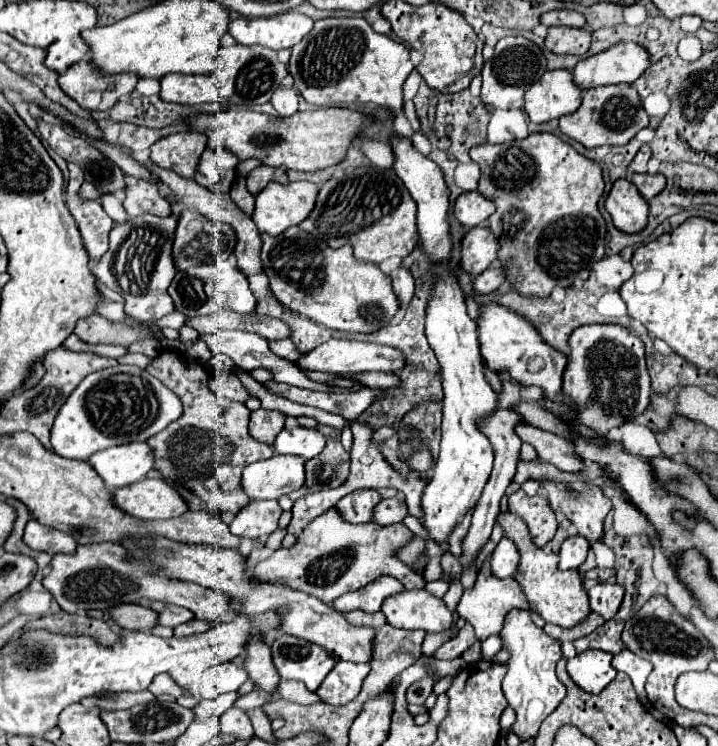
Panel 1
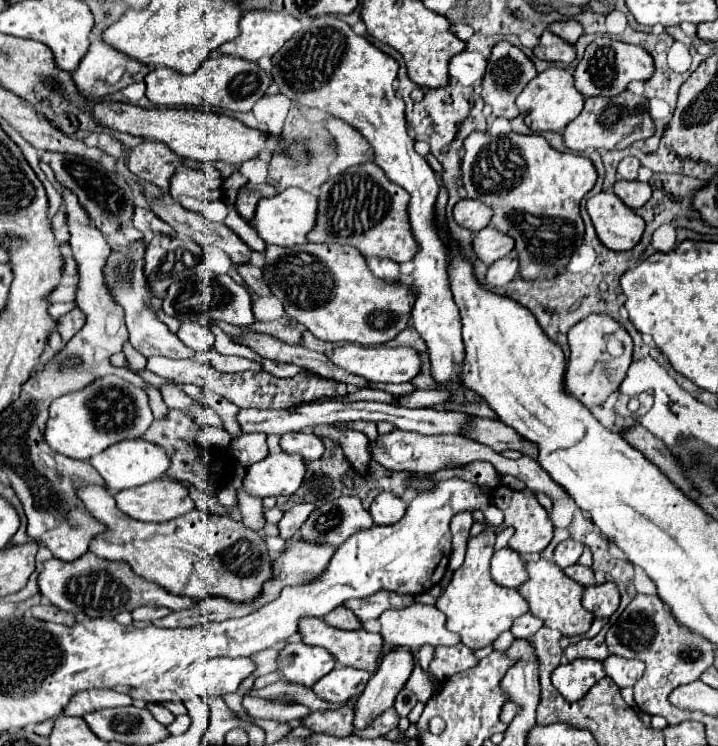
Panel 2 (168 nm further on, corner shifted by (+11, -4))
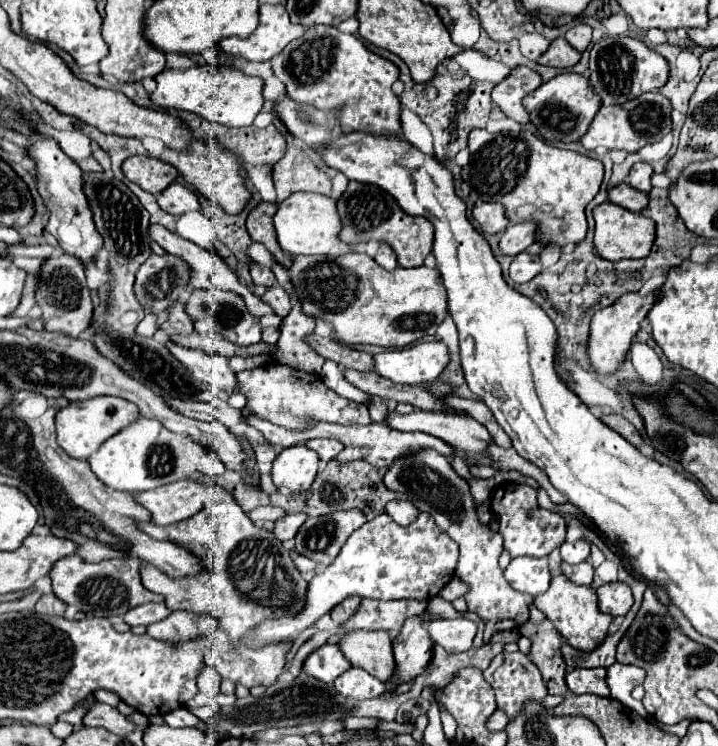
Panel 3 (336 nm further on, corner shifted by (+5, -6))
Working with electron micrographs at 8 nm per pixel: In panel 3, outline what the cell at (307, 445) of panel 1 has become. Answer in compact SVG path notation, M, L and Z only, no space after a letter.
M310 439L310 441L306 441L306 447L314 449L320 455L322 463L328 463L344 449L338 439Z

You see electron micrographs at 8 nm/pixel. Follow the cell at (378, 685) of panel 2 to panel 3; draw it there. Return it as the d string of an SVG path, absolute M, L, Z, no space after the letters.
M422 613L418 617L406 619L398 637L394 639L394 657L396 657L396 673L390 679L388 687L394 689L398 683L416 679L428 665L432 657L432 639L428 629L424 627L426 621L440 619L440 615Z

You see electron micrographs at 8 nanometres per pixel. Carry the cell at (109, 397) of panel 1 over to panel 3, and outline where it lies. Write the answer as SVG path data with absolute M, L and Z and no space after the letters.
M98 397L98 399L86 399L82 403L70 403L56 415L56 433L58 433L58 445L76 459L88 459L100 443L104 443L108 437L124 429L126 425L134 423L138 419L140 411L134 407L134 403L126 403L126 399L118 397Z

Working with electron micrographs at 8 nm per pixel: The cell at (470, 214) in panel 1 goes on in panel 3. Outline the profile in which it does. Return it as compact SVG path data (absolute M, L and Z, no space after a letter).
M478 203L472 209L474 219L480 223L484 233L502 233L510 225L502 203Z

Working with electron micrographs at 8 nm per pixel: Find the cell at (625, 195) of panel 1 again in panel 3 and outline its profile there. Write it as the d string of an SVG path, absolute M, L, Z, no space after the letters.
M602 203L594 207L594 221L596 221L596 231L594 231L594 247L596 253L606 259L606 261L620 261L620 259L644 259L654 243L656 237L656 225L652 219L626 211L624 207L618 207L614 203Z

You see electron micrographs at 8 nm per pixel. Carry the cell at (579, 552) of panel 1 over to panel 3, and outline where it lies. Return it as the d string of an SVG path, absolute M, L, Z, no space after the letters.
M578 539L574 543L564 541L560 545L560 555L562 555L562 561L566 563L582 563L590 555L590 545L584 539Z

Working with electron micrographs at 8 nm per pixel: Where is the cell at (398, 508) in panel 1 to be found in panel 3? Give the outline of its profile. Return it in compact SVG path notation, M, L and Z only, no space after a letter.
M390 501L386 505L386 513L390 513L398 525L410 525L420 515L420 511L410 501Z

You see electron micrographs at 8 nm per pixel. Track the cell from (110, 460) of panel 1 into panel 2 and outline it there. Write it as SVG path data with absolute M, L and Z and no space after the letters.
M136 439L136 441L120 441L120 445L112 445L112 447L104 449L102 453L98 453L96 457L90 457L88 463L100 473L106 489L122 491L122 489L138 487L148 481L160 479L164 475L164 471L168 469L170 461L168 461L164 449L160 449L158 445L152 445L144 439Z

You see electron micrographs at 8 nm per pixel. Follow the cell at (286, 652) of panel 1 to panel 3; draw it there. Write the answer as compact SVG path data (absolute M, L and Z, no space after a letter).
M338 641L326 643L324 647L316 649L304 663L304 671L316 679L322 679L324 683L332 683L350 667L352 663L342 655Z

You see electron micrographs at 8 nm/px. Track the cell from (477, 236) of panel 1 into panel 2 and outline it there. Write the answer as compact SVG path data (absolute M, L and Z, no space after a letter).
M488 225L480 233L474 235L472 247L474 247L478 261L492 265L496 259L500 259L512 251L512 239L504 233L496 233L496 229L490 229L490 225Z

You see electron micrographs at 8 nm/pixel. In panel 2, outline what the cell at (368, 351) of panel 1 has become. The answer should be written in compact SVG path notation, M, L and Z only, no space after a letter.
M342 345L342 347L334 347L328 355L328 359L338 365L340 369L346 369L348 373L360 375L366 381L382 381L382 383L404 383L410 381L418 371L420 371L420 357L414 349L406 349L406 347L362 347L362 345Z

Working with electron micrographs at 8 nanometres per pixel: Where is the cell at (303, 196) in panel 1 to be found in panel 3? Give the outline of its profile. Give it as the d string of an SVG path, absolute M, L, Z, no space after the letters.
M292 195L278 205L278 211L274 215L274 227L280 247L290 255L344 255L352 251L352 245L340 241L342 221L336 209L336 201L324 195Z

